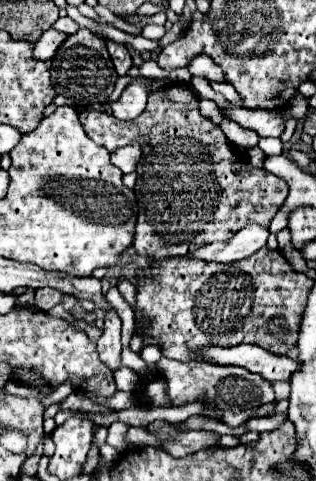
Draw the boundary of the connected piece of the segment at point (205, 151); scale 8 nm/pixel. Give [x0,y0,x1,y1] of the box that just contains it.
[80,84,288,256]

